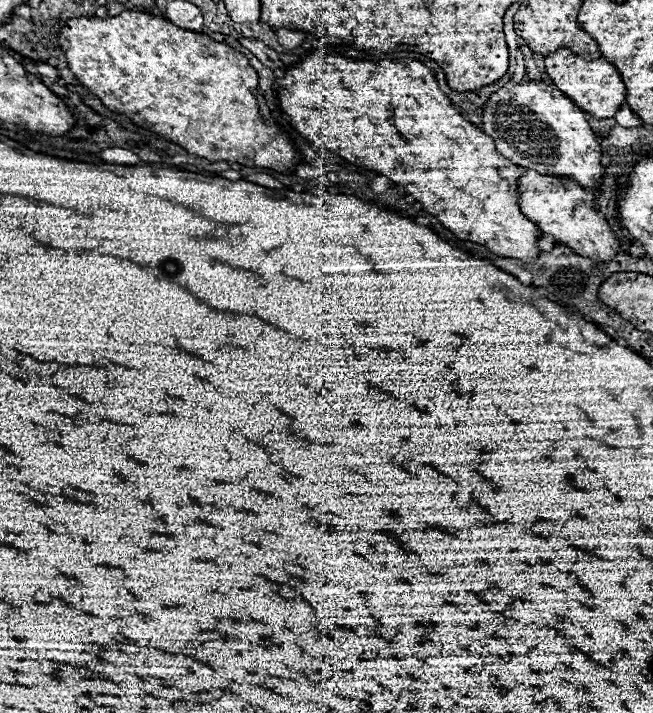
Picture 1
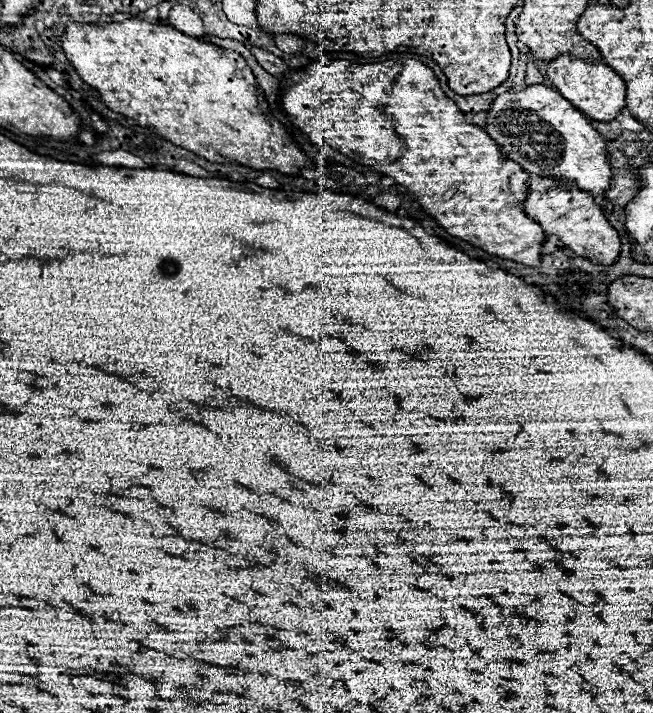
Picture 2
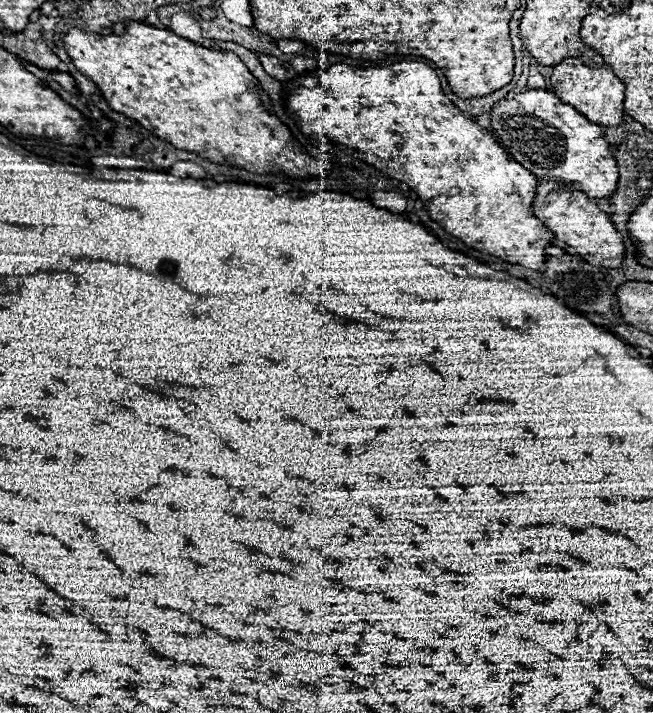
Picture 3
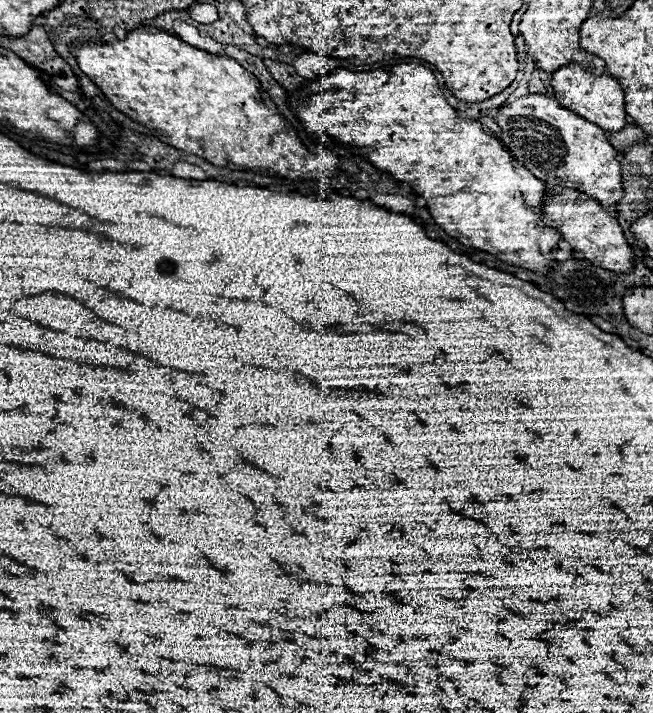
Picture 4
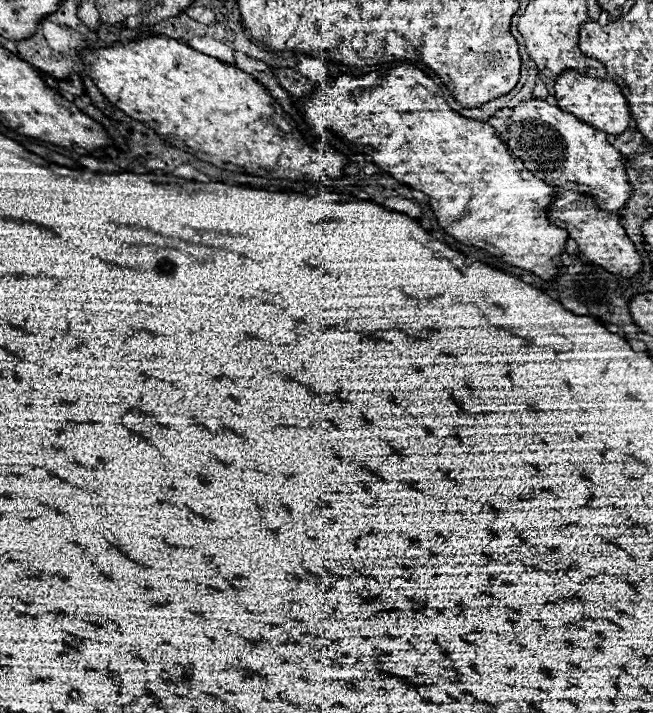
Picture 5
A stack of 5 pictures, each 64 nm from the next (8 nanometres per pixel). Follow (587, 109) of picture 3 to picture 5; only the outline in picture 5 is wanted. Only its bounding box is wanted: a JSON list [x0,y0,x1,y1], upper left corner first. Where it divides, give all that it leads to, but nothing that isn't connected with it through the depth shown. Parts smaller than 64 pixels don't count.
[554,70,630,136]

